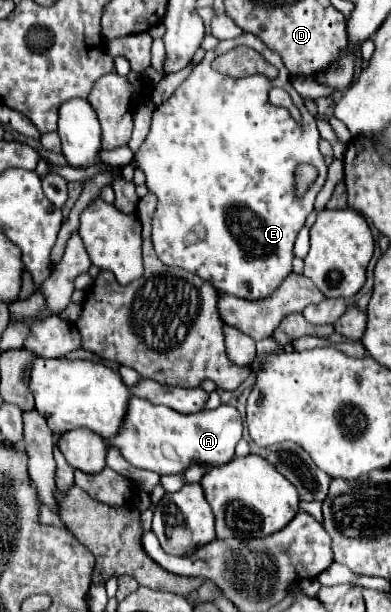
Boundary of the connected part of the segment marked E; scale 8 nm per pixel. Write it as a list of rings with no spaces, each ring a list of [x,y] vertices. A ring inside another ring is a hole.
[[[244,32],[238,40],[222,40],[214,50],[208,50],[204,60],[178,86],[178,90],[154,110],[152,126],[146,142],[134,154],[138,166],[146,174],[146,186],[158,196],[158,208],[152,222],[152,240],[158,258],[168,266],[194,272],[212,282],[220,292],[260,300],[270,296],[280,282],[292,272],[294,240],[314,210],[314,200],[326,180],[326,162],[318,150],[318,128],[314,116],[304,108],[302,96],[292,88],[286,66],[280,56],[268,50],[254,34]],[[234,46],[254,48],[268,64],[278,68],[278,80],[268,80],[264,74],[250,78],[230,78],[214,72],[210,62]],[[272,88],[284,88],[294,106],[302,114],[302,126],[286,108],[274,106],[268,100]],[[300,162],[318,168],[318,178],[306,196],[294,198],[294,170]]]

